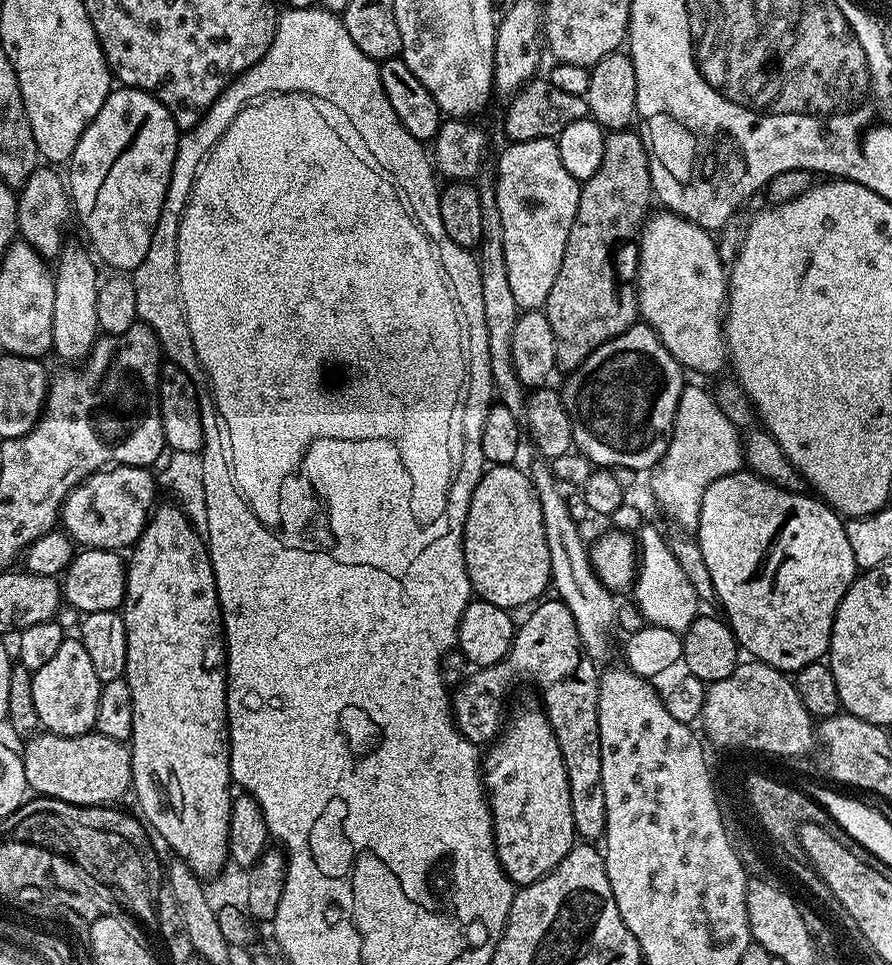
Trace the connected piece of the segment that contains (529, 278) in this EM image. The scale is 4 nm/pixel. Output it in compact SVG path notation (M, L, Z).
M555 139L518 140L507 146L494 171L510 290L519 308L540 310L550 286L554 286L558 266L562 266L562 254L566 254L566 238L570 238L570 226L574 226L581 185L562 166Z

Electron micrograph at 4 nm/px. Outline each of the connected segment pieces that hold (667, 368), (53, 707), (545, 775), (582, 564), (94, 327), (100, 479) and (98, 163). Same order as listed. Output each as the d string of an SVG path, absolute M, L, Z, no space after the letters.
M643 322L631 324L622 334L598 346L598 350L591 352L577 368L567 373L568 381L562 387L562 399L572 423L575 451L604 470L633 468L640 474L643 468L654 469L672 441L678 398L686 383L683 375L680 364L670 350L662 346L656 331Z
M65 638L54 658L32 673L34 705L41 725L59 736L81 736L93 731L98 714L100 679L78 638Z
M539 707L524 708L513 716L511 713L498 739L483 757L482 775L488 802L492 806L492 825L496 828L496 853L500 856L500 865L504 867L504 873L516 886L540 880L556 868L558 862L562 862L562 858L566 858L566 854L578 840L572 813L568 771L548 715Z
M547 467L531 469L532 487L542 506L542 526L546 526L546 546L550 546L551 587L555 595L574 614L574 626L582 638L582 646L591 660L603 662L612 652L612 631L616 628L617 597L598 578L592 565L589 545L580 537L581 525L570 518L568 496L562 491L556 475Z
M72 242L65 243L54 260L54 318L51 351L57 352L64 362L80 362L95 346L101 329L95 309L102 276L96 273L97 261L87 247L79 248Z
M125 464L93 472L64 499L64 507L60 509L63 531L81 549L131 549L157 503L156 484L150 473L148 468L131 468Z
M127 86L117 87L108 93L102 110L86 126L72 159L67 165L66 183L74 209L75 219L80 219L91 251L101 261L105 260L117 273L131 274L146 258L154 230L164 209L172 167L176 161L178 129L166 106L150 92Z

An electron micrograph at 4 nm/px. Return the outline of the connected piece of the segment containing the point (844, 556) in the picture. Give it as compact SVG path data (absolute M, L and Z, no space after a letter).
M747 470L719 476L717 480L708 484L708 489L702 495L700 521L695 528L694 535L701 546L702 558L705 559L706 567L710 572L719 607L724 607L725 614L723 613L723 615L726 617L726 623L736 635L737 645L743 651L745 648L751 659L768 664L771 668L776 668L785 674L795 674L802 666L825 659L828 643L832 637L836 611L846 590L850 590L850 586L856 581L858 575L854 550L850 550L850 538L846 538L844 525L845 521L840 513L835 508L829 508L823 500L815 495L804 492L787 492L786 489L779 488L777 484L771 484L768 480L763 480L761 476L755 476L753 472Z

